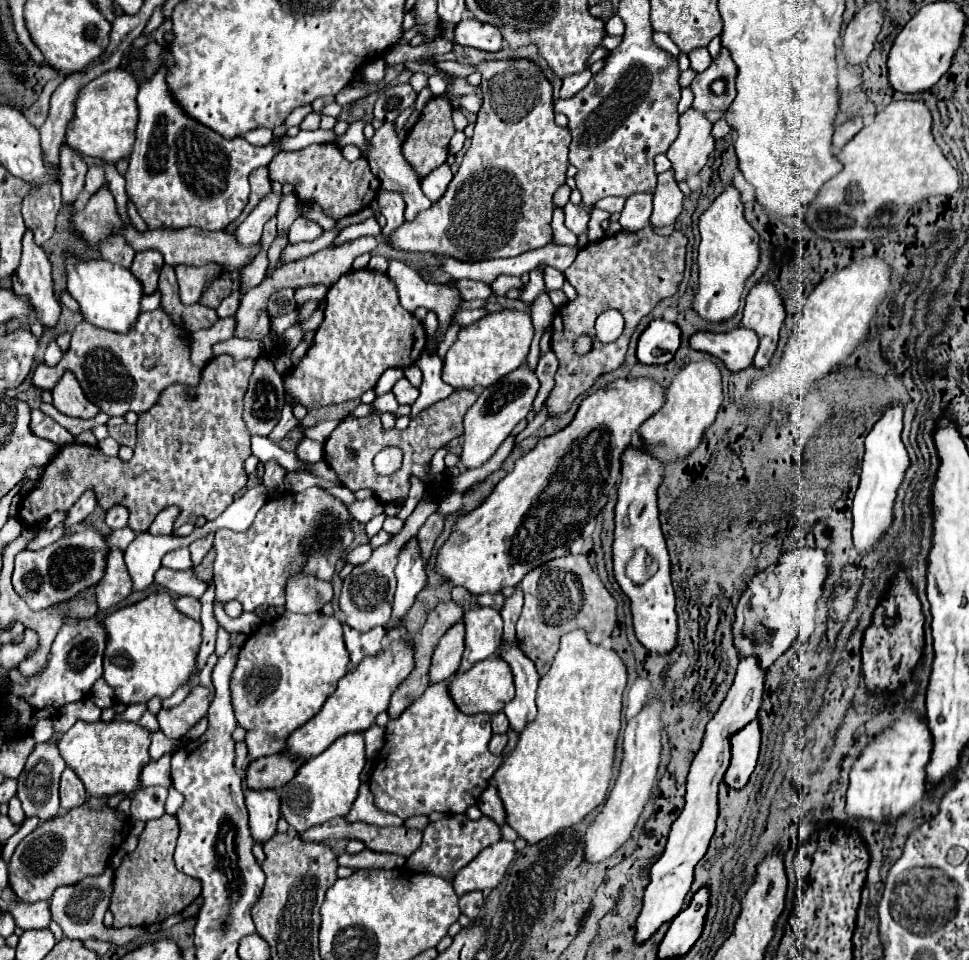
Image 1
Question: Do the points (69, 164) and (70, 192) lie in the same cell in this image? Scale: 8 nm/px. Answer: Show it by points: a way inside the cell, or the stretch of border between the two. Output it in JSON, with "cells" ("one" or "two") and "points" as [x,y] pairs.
{"cells":"one","points":[[66,179]]}

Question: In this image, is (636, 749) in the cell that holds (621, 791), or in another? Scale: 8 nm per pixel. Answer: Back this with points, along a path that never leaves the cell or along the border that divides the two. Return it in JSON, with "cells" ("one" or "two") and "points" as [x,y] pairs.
{"cells":"one","points":[[629,770]]}

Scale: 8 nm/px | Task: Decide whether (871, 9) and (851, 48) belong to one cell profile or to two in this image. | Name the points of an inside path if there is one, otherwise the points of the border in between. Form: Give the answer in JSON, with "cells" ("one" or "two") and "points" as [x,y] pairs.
{"cells":"one","points":[[861,29]]}

